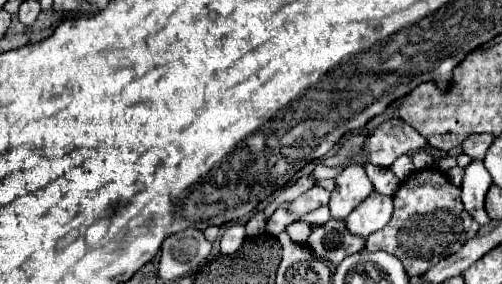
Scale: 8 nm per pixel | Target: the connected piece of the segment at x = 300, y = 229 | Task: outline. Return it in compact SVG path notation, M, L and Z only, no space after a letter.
M293 222L293 224L287 226L287 232L289 232L291 240L305 242L309 238L309 234L311 234L311 226L305 224L305 222Z

